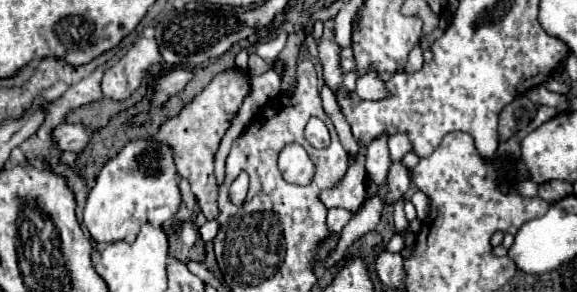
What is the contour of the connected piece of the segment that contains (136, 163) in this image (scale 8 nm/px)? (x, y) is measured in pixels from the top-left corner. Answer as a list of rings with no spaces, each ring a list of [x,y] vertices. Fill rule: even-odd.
[[[153,137],[137,139],[109,159],[97,175],[97,183],[87,197],[83,223],[97,243],[113,243],[119,239],[133,241],[145,221],[154,220],[155,227],[161,227],[179,207],[179,175],[171,147]]]

